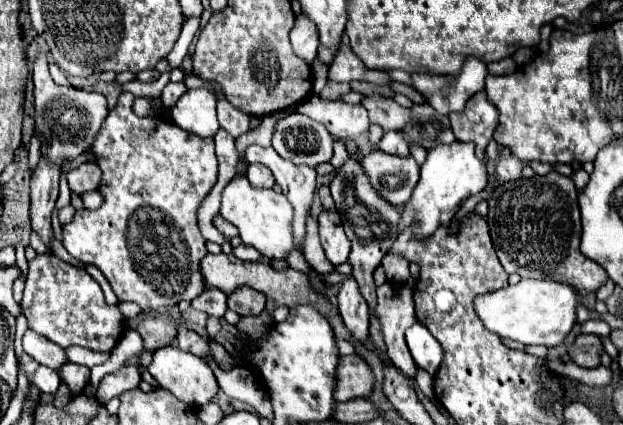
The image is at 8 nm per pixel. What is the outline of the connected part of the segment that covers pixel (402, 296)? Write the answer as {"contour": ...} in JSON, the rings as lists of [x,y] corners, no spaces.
{"contour":[[[393,283],[377,287],[375,315],[381,321],[391,363],[397,369],[401,369],[407,377],[415,379],[419,367],[415,365],[405,343],[405,331],[417,323],[413,309],[413,289],[407,285]]]}

